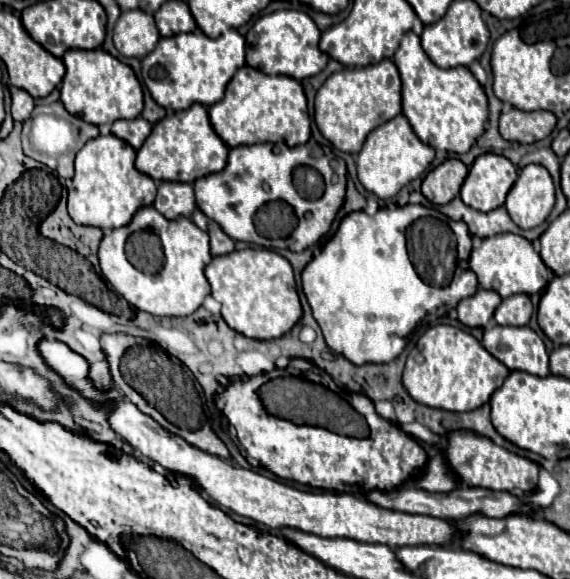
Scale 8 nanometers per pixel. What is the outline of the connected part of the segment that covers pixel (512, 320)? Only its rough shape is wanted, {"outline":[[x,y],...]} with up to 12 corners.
{"outline":[[515,294],[499,304],[495,322],[525,326],[531,298]]}

